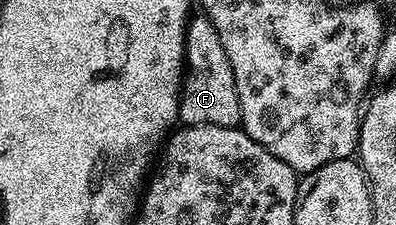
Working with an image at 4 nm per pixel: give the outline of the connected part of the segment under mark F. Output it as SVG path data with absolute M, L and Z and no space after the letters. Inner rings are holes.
M204 16L190 17L189 24L185 28L185 68L181 80L181 103L177 112L180 121L186 126L237 126L241 121L239 96L235 88L231 60L227 60L223 40L219 40L215 24L211 24L211 20Z

